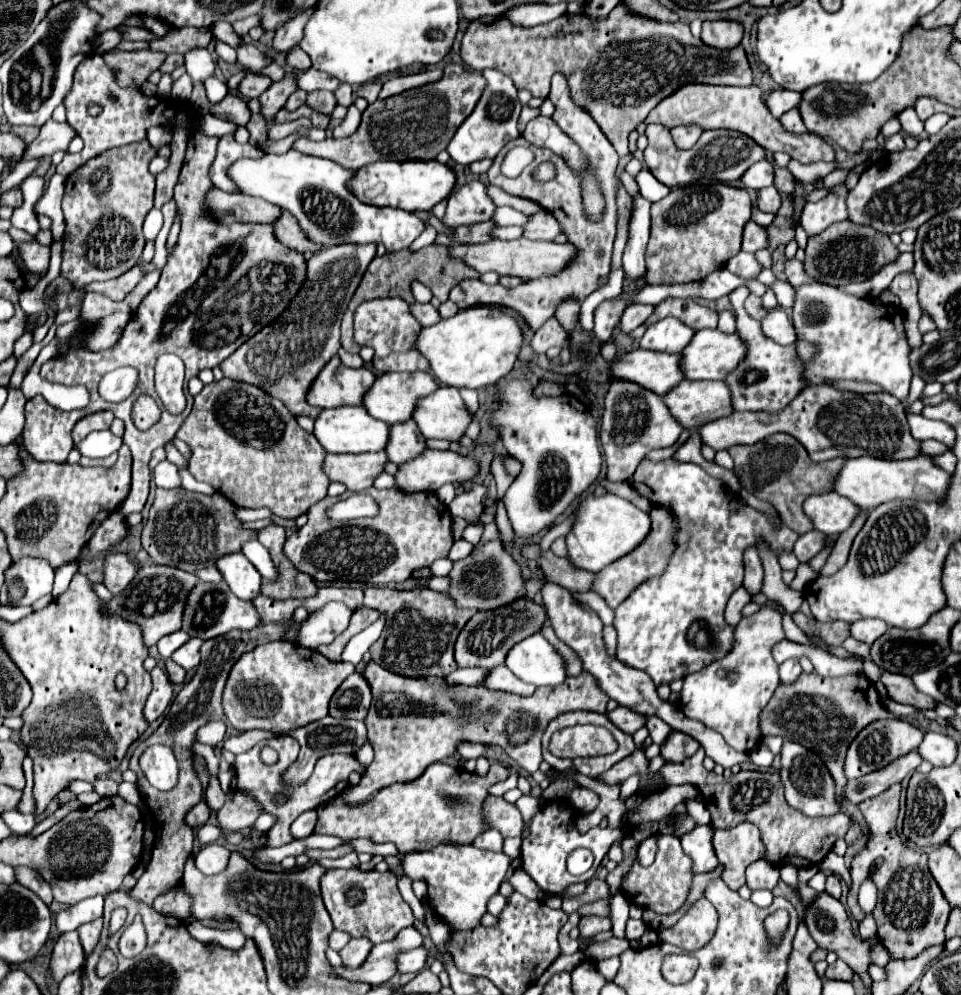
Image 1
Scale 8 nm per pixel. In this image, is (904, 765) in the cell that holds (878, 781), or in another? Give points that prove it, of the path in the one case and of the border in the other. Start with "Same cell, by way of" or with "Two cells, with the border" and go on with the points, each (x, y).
Same cell, by way of (891, 771)

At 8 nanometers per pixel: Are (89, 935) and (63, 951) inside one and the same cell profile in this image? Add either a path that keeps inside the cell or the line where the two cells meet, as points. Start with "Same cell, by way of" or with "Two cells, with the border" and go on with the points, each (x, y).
Two cells, with the border (77, 931), (84, 952), (87, 955)

